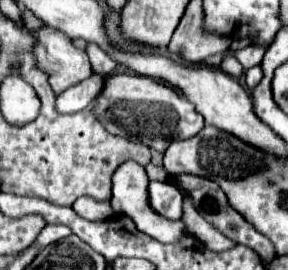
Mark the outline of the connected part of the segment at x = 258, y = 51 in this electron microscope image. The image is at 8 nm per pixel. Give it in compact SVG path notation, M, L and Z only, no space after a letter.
M250 46L250 48L246 48L244 54L242 54L242 66L248 70L248 68L260 64L266 50L268 50L268 46Z

